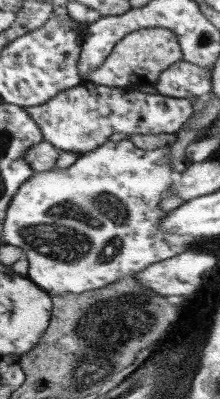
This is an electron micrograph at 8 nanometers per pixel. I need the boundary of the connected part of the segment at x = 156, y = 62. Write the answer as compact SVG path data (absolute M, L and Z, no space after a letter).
M142 28L125 35L112 48L105 62L87 75L84 82L92 86L129 87L129 85L144 83L153 85L158 81L160 73L171 65L183 59L181 45L175 35L168 34L161 28Z

